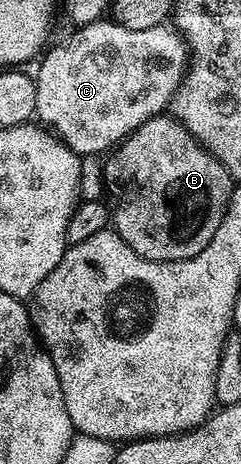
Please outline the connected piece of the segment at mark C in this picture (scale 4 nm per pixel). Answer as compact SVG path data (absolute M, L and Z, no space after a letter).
M98 21L77 27L65 44L57 43L53 48L50 46L36 64L36 118L66 147L82 157L97 155L105 150L108 152L132 131L140 129L143 121L147 121L152 115L162 114L172 104L191 59L187 40L176 26L127 29L116 21L105 22Z

